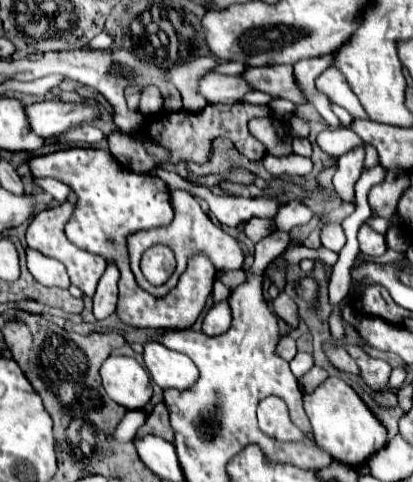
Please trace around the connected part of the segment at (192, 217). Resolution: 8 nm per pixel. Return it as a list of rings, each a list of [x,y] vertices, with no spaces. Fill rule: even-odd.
[[[172,191],[171,192],[171,203],[174,209],[174,221],[168,225],[168,227],[158,227],[158,229],[150,229],[150,231],[136,231],[136,233],[130,233],[128,239],[126,239],[126,245],[128,245],[128,255],[130,255],[130,265],[132,265],[132,273],[136,275],[136,281],[142,289],[146,289],[148,293],[156,295],[156,297],[162,297],[166,295],[172,287],[176,287],[178,283],[178,277],[184,273],[186,265],[188,265],[188,259],[202,253],[206,255],[212,265],[220,271],[220,269],[240,269],[242,267],[242,261],[244,261],[244,253],[238,245],[238,241],[234,237],[230,237],[228,233],[224,233],[220,227],[216,227],[210,217],[204,213],[201,209],[198,201],[185,191]],[[156,243],[164,243],[168,245],[174,255],[176,255],[176,271],[170,275],[170,279],[164,283],[164,285],[150,285],[150,281],[146,281],[146,277],[142,275],[140,271],[140,257],[142,253],[156,245]]]

